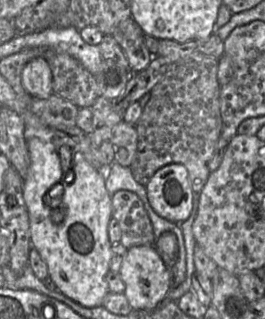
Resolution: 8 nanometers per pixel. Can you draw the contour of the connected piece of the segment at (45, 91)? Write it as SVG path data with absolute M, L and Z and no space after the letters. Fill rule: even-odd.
M38 57L30 60L22 69L24 89L35 98L48 98L53 93L52 72L47 60Z

